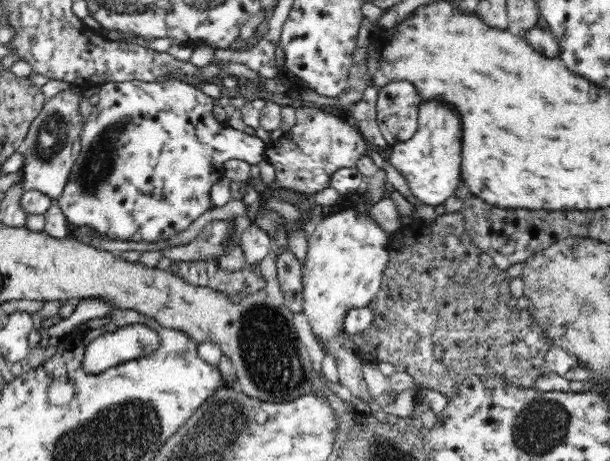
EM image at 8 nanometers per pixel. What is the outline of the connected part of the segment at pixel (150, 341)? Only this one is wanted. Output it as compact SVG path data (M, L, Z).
M126 325L90 341L83 352L83 370L98 374L122 362L152 355L160 347L160 336L146 325Z

